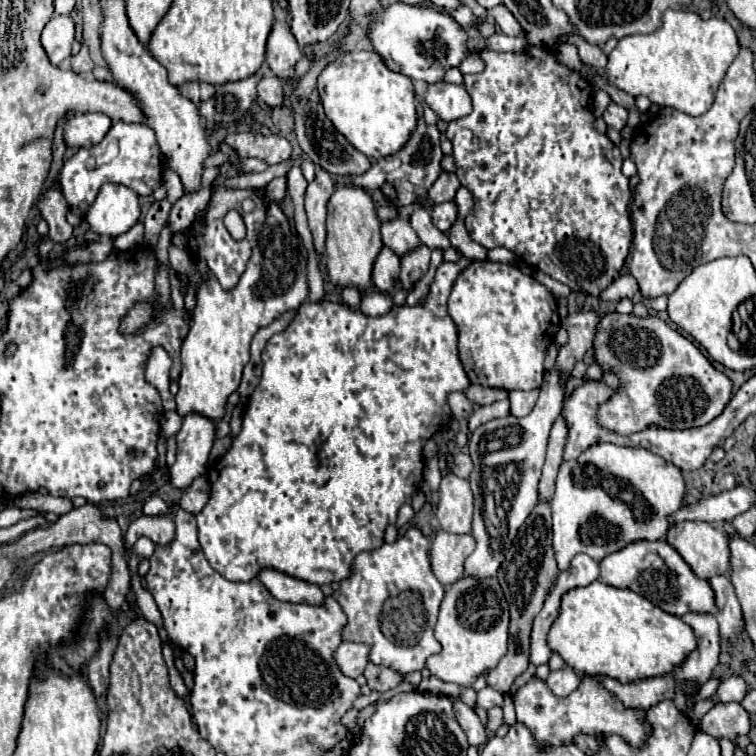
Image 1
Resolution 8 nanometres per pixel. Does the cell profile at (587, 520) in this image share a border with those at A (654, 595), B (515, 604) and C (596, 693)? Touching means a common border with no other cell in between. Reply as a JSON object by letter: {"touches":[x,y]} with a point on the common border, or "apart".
{"A":{"touches":[631,543]},"B":{"touches":[551,538]},"C":"apart"}

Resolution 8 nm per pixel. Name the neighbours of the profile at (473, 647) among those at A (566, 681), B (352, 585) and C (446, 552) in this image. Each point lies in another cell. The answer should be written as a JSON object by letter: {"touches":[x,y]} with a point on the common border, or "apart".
{"A":"apart","B":{"touches":[434,630]},"C":{"touches":[454,581]}}

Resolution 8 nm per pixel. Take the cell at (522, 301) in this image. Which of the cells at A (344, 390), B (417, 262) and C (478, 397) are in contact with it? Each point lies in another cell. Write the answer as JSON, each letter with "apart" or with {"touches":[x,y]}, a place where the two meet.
{"A":{"touches":[455,324]},"B":"apart","C":{"touches":[490,387]}}

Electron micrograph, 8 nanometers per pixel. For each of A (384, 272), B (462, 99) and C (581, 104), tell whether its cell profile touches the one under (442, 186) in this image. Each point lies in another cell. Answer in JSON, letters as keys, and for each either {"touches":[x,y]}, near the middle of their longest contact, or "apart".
{"A":"apart","B":"apart","C":{"touches":[458,178]}}

